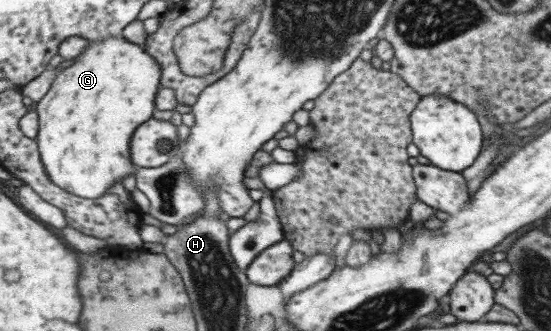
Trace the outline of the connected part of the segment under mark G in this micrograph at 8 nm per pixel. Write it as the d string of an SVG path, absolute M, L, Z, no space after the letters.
M105 38L105 40L90 41L86 50L76 58L76 61L70 66L65 68L56 79L51 83L51 87L47 94L37 103L36 111L40 115L40 130L37 136L37 143L40 145L40 153L44 162L46 171L49 177L59 187L64 188L65 191L78 195L87 199L99 199L108 193L111 186L116 183L121 183L123 177L129 177L131 173L136 173L135 164L132 158L131 142L132 137L137 131L137 128L148 122L153 117L156 108L156 97L160 93L161 80L163 75L163 68L156 60L155 56L149 55L145 45L135 45L127 39L121 38Z

